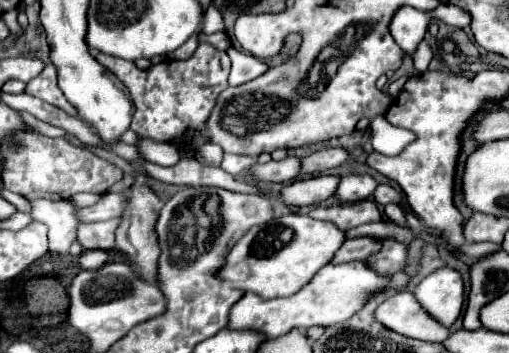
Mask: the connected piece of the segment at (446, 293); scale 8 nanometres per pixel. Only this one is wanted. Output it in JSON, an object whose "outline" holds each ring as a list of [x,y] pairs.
{"outline":[[[451,267],[433,271],[415,287],[413,293],[417,301],[447,327],[451,327],[451,323],[461,315],[465,303],[463,277]]]}

